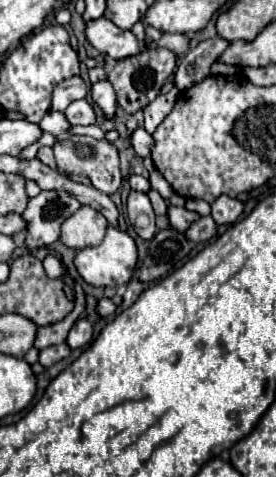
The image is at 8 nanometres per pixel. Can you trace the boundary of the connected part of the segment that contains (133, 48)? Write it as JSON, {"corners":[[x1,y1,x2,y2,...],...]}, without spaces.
{"corners":[[107,18,87,22,85,34,93,48,97,48,101,54,109,56,115,62,129,56,137,56,149,44,147,40,139,42,131,30,115,28,115,24,111,24]]}

